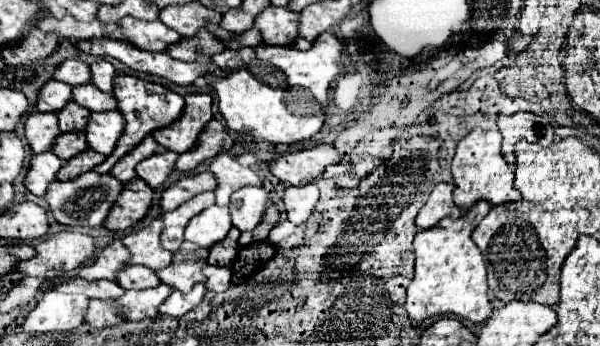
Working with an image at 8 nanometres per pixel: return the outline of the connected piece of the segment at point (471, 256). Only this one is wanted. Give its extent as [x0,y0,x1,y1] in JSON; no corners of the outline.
[404,200,492,326]

